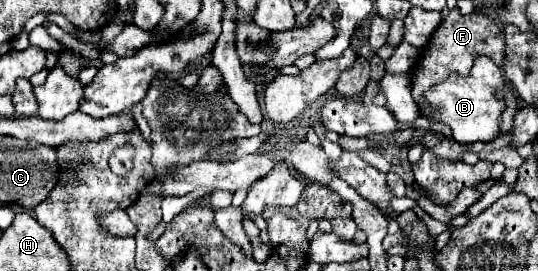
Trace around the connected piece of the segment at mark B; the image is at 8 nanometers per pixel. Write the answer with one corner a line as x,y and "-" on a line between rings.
479,56
471,70
469,76
459,76
459,74
451,74
447,80
431,86
429,90
425,90
423,100
429,106
429,110
419,108
421,116
433,120
433,122
441,122
445,126
451,128
451,136
461,142
461,144
473,144
473,142
489,142
493,138
499,136
499,118
501,118
501,100
495,98
495,90
501,88
503,82
503,74
499,70
499,66
489,60
487,56

